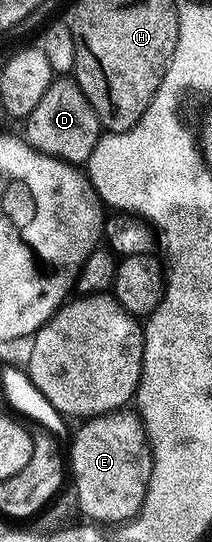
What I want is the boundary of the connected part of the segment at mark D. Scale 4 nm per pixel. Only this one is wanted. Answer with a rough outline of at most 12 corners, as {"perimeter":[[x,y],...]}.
{"perimeter":[[75,79],[23,121],[35,152],[87,165],[102,129]]}

